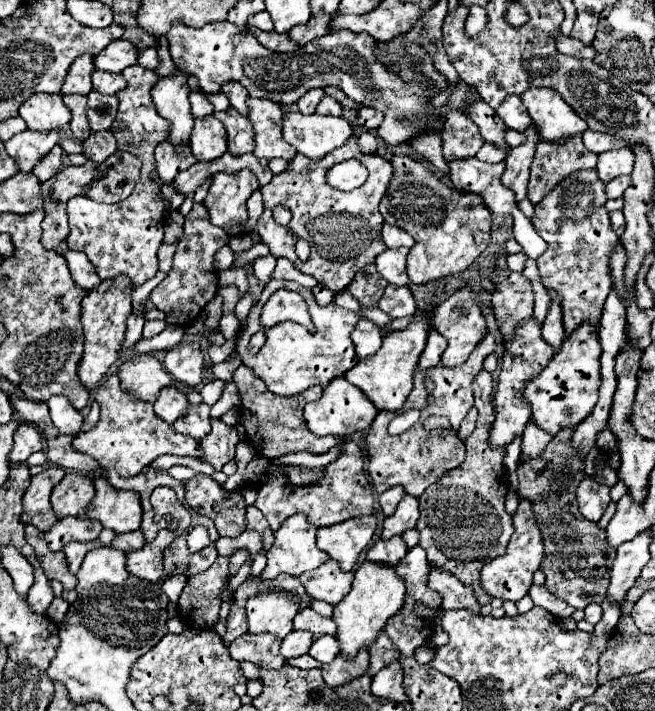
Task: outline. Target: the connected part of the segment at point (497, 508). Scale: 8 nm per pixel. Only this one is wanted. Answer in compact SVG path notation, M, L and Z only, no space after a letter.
M482 370L474 380L474 400L480 412L476 430L466 440L466 460L462 466L448 470L420 496L420 520L416 524L420 532L420 546L428 554L428 564L454 574L460 582L474 588L478 602L490 604L490 594L484 594L480 586L480 570L484 562L504 554L514 530L512 516L504 510L508 494L508 480L504 468L504 450L492 450L488 446L488 432L492 418L496 418L492 406L494 380L492 374Z

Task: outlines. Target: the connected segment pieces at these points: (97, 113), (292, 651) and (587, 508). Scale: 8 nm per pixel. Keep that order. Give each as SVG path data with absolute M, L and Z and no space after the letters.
M92 90L88 94L88 120L92 132L110 130L118 110L118 98L116 96L104 96Z
M302 630L302 632L290 632L284 640L282 640L282 646L280 646L280 652L282 656L288 660L288 658L296 658L296 656L302 656L302 654L308 654L310 650L310 644L312 644L312 634Z
M586 476L576 490L576 500L582 518L588 518L590 522L598 522L606 506L610 504L610 490L606 486L596 484L590 476Z

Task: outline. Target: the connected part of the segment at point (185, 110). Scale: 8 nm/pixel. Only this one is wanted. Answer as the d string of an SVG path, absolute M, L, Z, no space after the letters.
M180 68L172 76L160 78L156 86L152 88L152 100L160 112L160 116L168 118L172 122L168 138L176 144L188 144L192 134L192 114L190 114L190 102L188 102L188 74Z

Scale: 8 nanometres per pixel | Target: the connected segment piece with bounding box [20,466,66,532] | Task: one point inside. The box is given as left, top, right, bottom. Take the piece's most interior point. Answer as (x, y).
(37, 509)

